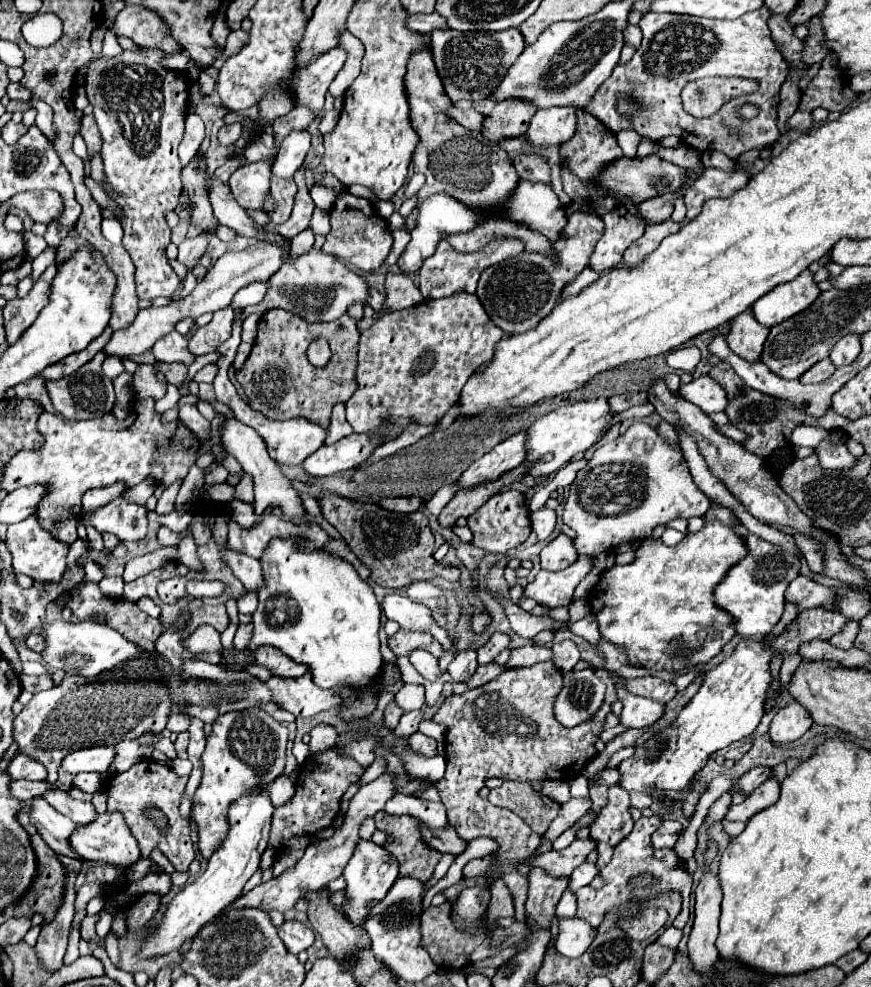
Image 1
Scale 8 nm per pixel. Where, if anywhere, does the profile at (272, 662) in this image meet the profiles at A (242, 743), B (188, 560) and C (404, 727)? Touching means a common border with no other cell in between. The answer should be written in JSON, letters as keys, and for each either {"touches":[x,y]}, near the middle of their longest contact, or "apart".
{"A":"apart","B":"apart","C":"apart"}

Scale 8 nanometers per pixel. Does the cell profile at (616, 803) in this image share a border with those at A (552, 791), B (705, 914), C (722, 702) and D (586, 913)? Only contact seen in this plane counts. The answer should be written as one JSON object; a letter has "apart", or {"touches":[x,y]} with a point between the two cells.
{"A":"apart","B":"apart","C":{"touches":[622,788]},"D":{"touches":[626,836]}}

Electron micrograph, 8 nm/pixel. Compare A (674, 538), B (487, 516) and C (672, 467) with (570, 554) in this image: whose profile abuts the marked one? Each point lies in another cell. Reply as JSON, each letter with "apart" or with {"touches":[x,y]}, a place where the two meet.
{"A":"apart","B":"apart","C":{"touches":[575,548]}}

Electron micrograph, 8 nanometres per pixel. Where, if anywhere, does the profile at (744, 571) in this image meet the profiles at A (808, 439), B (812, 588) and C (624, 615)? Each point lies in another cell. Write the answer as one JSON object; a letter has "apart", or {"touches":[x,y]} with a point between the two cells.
{"A":"apart","B":{"touches":[788,586]},"C":{"touches":[726,574]}}

